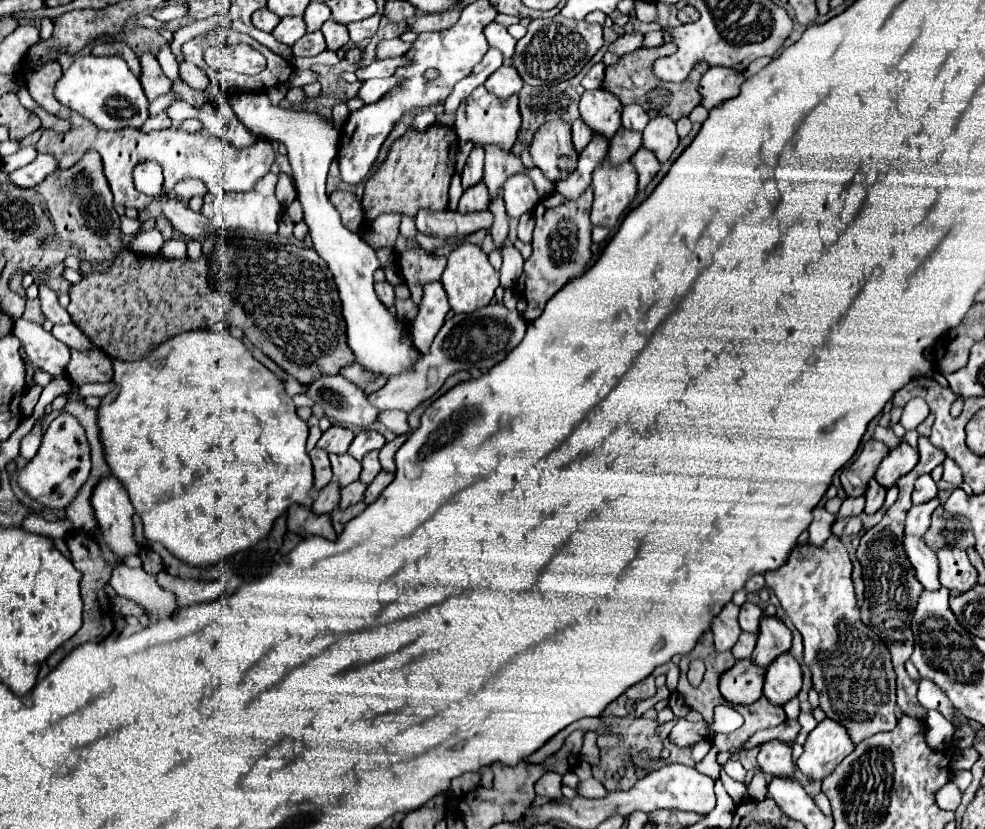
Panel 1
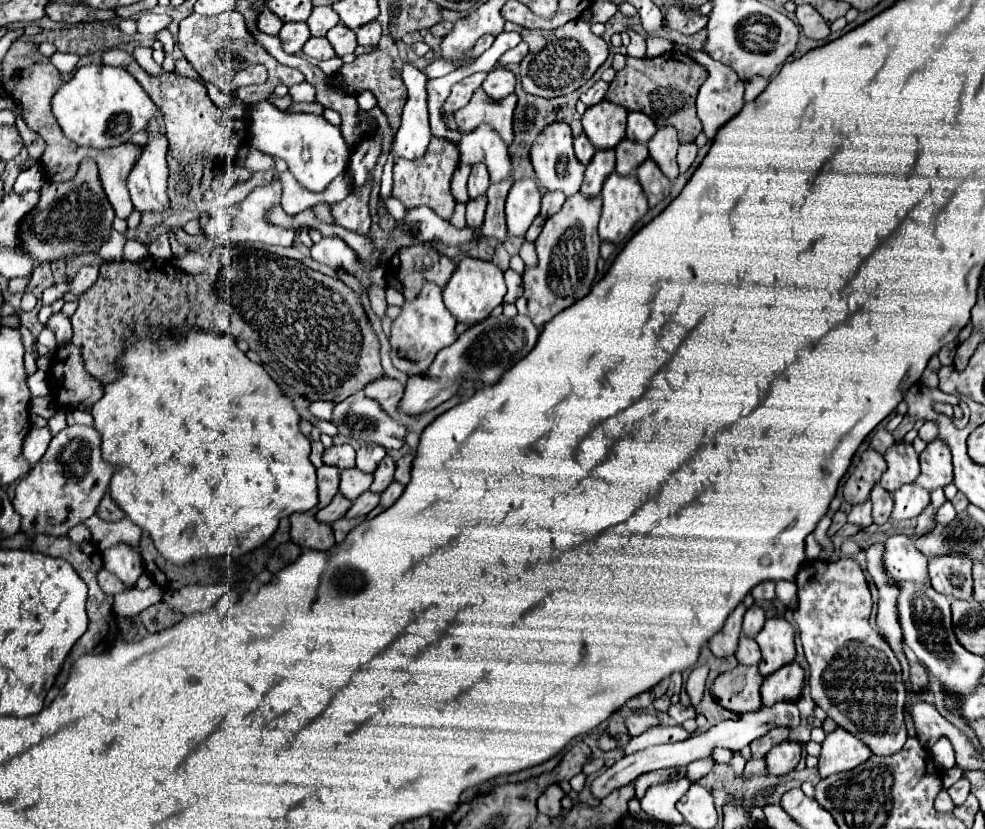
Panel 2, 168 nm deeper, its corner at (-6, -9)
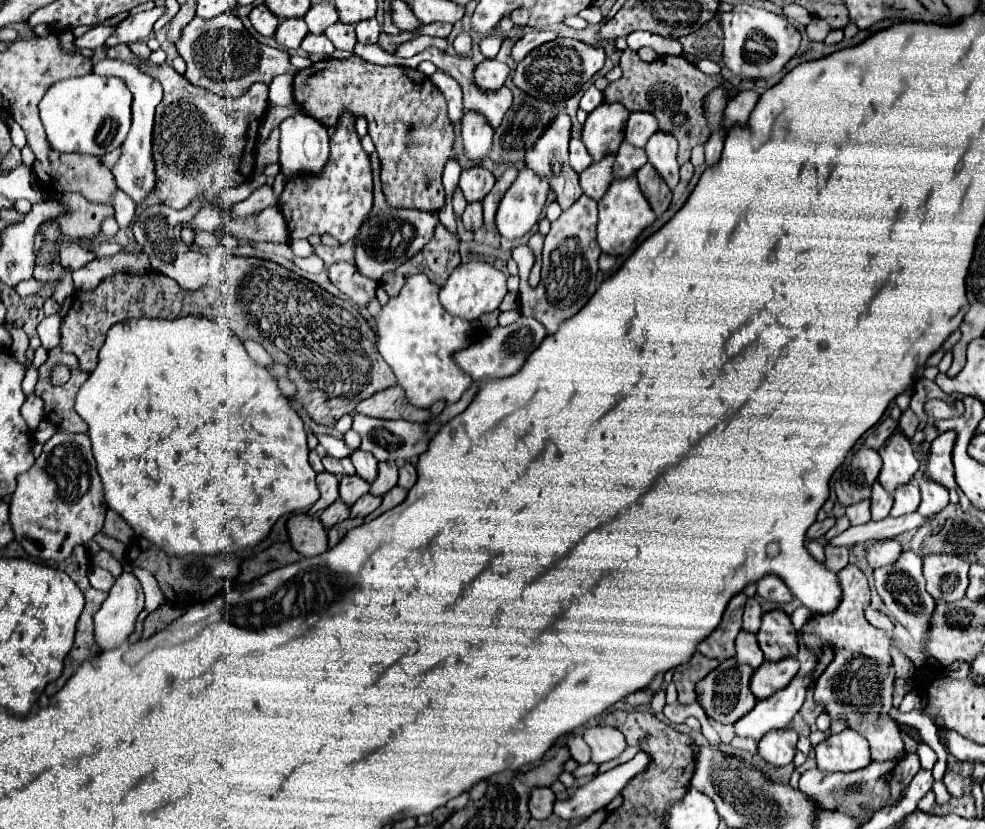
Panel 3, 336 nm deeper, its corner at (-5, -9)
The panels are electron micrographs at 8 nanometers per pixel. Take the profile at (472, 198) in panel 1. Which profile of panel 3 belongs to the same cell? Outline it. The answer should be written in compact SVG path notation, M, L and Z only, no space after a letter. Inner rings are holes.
M481 201L469 203L461 219L463 219L465 229L469 229L469 231L477 231L477 229L483 225L483 209L481 209Z

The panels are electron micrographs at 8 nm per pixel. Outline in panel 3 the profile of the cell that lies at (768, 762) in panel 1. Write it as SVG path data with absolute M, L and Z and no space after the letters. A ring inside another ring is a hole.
M779 729L777 733L767 733L759 741L759 757L773 767L785 767L793 763L797 753L799 735L793 729Z

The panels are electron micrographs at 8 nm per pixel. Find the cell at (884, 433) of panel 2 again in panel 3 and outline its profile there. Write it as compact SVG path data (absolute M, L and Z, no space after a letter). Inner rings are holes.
M891 417L879 421L879 423L869 431L869 435L867 435L867 439L865 439L865 447L879 451L881 445L891 437L891 433L893 433L895 427L897 427L897 421L893 421Z

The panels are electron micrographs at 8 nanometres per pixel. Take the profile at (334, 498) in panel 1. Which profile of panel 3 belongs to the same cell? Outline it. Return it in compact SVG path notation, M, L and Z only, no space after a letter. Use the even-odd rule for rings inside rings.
M337 499L333 505L329 505L323 513L321 513L321 523L329 529L329 527L333 527L335 523L341 523L341 521L345 521L349 517L349 505L345 505L341 499Z

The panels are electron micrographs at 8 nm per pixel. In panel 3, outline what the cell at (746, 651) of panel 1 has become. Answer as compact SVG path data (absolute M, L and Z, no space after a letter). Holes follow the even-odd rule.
M741 631L737 635L737 641L735 641L735 647L737 647L737 661L745 663L745 665L751 665L753 669L757 669L765 657L759 649L759 643L757 643L757 637L753 633L745 633Z

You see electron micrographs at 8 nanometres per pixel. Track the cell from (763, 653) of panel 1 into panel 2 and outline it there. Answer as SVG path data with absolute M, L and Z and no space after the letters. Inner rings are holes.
M772 617L766 621L764 629L758 633L756 639L762 651L762 661L758 665L762 677L794 661L796 655L794 637L796 637L796 629L784 617Z

